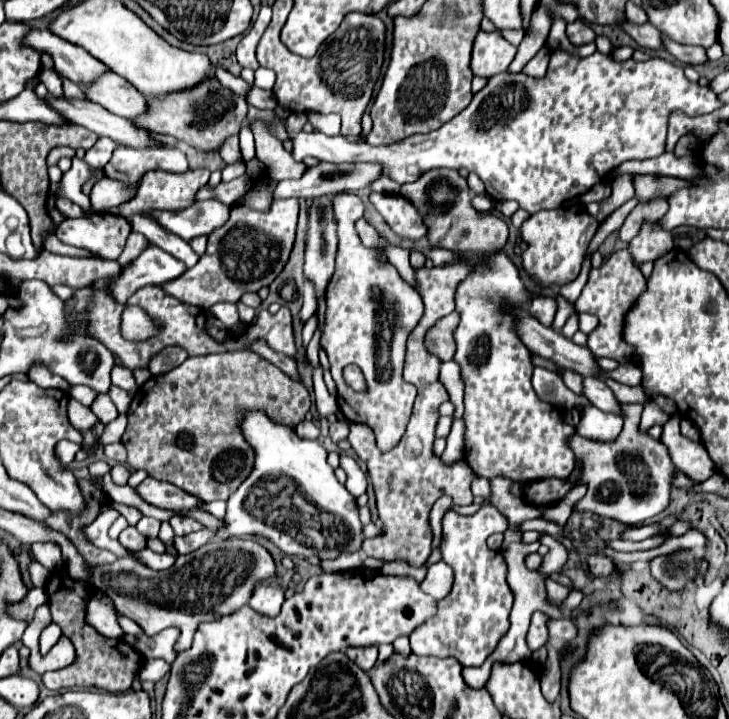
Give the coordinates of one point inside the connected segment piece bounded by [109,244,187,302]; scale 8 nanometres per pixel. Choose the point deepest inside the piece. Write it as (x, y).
(154, 266)

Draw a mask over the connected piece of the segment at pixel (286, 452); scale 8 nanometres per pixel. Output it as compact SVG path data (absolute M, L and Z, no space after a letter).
M245 412L239 426L247 444L255 450L255 468L243 480L243 484L227 500L227 512L223 526L213 530L213 538L235 538L235 536L265 536L285 554L297 558L317 556L319 560L337 558L341 552L361 550L361 522L357 516L355 498L343 484L337 482L333 468L327 464L327 450L317 440L305 440L295 434L291 426L273 422L265 412Z

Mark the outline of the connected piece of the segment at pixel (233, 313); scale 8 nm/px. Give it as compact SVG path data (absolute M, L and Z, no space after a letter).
M215 304L207 312L213 314L217 320L221 320L223 326L227 326L227 328L233 328L235 324L239 324L237 304Z

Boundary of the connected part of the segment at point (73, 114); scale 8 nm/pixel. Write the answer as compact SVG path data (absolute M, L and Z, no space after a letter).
M45 96L43 100L51 102L51 106L55 106L55 110L67 114L67 118L71 118L73 124L79 124L99 136L107 136L123 146L133 146L133 148L161 146L147 136L147 130L137 128L127 118L107 112L99 104L93 104L93 102L87 102L81 98L65 98L65 96L61 96L61 98Z

